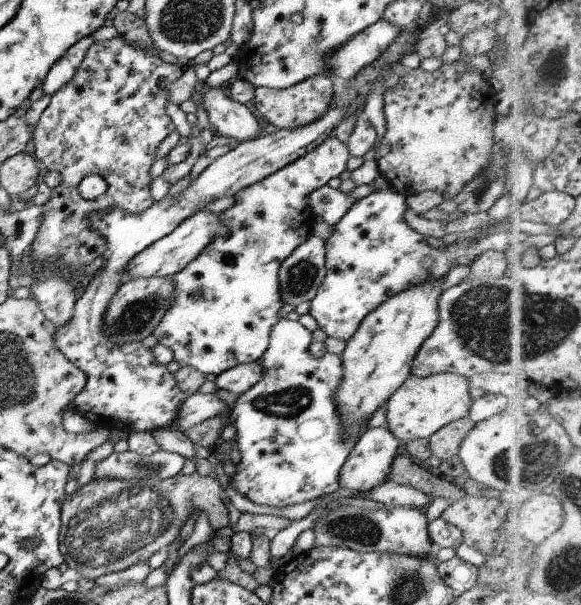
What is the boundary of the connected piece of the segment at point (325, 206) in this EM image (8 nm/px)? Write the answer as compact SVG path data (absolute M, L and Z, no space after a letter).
M326 184L310 192L306 198L313 216L321 216L321 220L329 226L334 224L357 201L351 193L344 193L339 189L332 189Z

